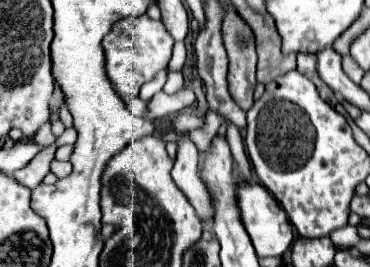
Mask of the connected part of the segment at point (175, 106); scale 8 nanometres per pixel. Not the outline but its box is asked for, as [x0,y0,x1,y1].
[150,88,196,118]

